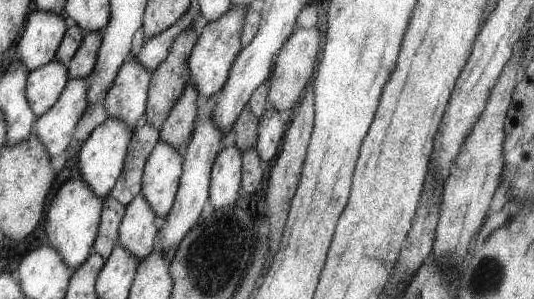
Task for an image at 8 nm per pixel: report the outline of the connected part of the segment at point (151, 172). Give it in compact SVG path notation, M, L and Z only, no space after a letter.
M160 140L150 152L143 169L141 194L163 218L176 203L184 167L183 151Z

